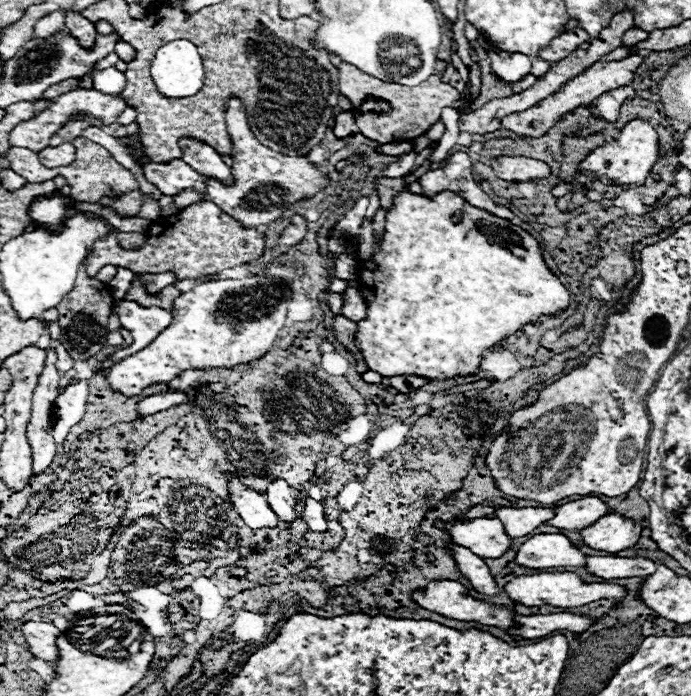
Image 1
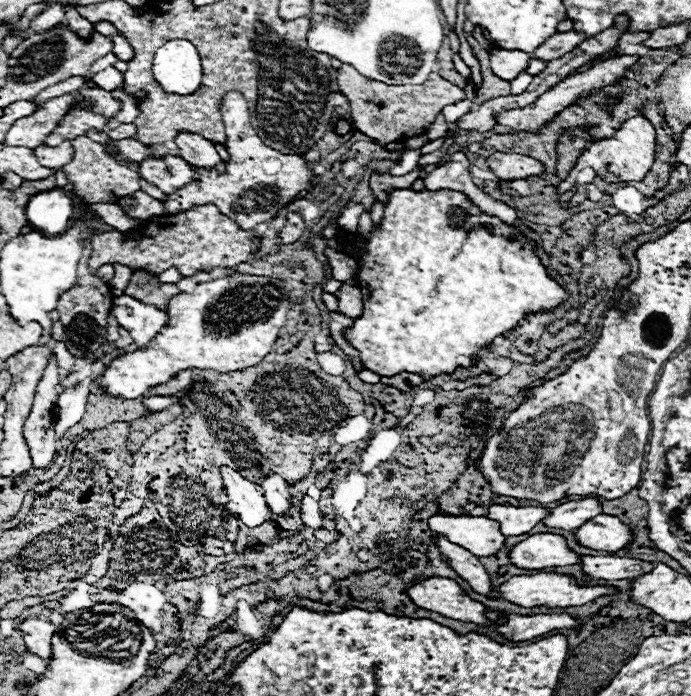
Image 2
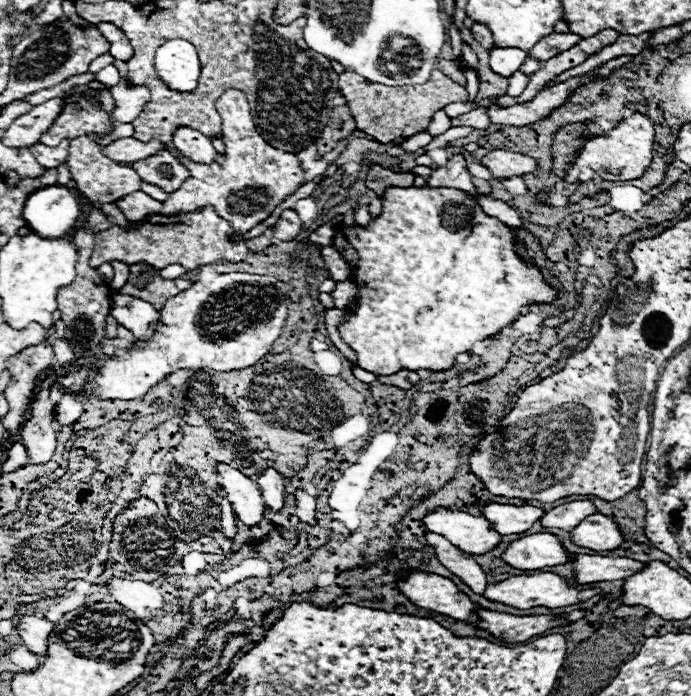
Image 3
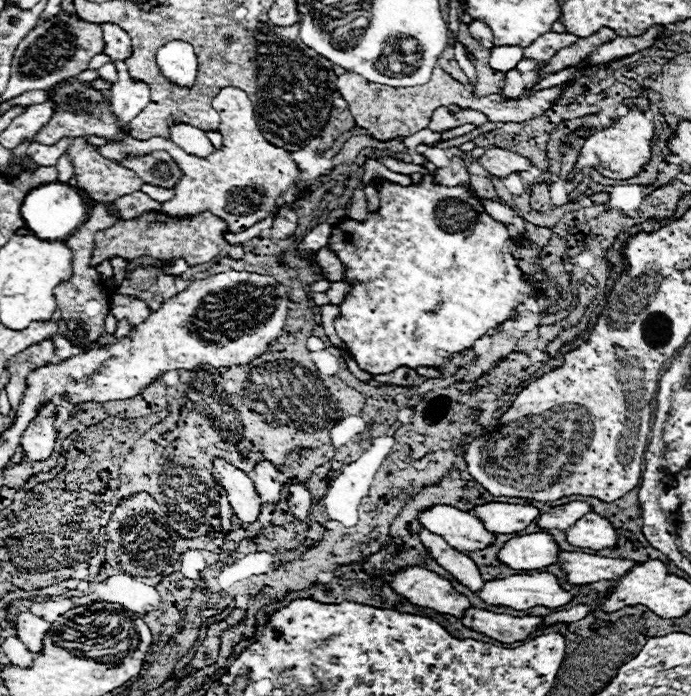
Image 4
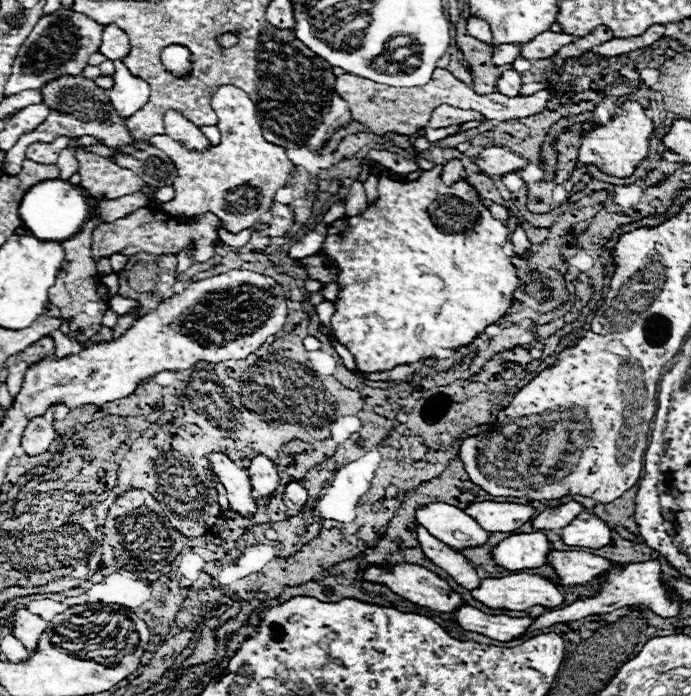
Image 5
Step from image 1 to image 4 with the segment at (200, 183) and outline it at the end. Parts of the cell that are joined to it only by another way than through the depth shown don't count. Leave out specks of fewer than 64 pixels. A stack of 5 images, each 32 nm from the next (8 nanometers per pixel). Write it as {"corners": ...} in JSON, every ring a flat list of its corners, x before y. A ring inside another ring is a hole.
{"corners":[[164,150,150,152,134,160,122,160,120,164,134,170,144,182,160,188,176,188,176,184,184,176,180,166,174,162,174,158]]}

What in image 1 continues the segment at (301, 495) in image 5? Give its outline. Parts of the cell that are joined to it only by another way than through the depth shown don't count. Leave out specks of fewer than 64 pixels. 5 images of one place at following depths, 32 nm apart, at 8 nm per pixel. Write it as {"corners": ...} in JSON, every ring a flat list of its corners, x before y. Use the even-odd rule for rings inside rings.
{"corners":[[312,498,306,500,306,508,304,508,304,520,308,522,308,526,312,528,314,532,326,532,328,530,327,516,333,512,333,509,327,509,322,500,316,501]]}

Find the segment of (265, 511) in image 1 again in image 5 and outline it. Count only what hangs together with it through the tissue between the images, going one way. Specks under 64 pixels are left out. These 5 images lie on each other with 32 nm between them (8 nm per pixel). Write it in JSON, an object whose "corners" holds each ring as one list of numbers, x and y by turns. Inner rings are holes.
{"corners":[[212,454,210,462,212,462,212,470,214,470,218,482,226,488,230,508,240,512,240,516,252,520,258,506,256,506,256,500,252,494,252,484,250,484,246,470,238,468,224,454]]}

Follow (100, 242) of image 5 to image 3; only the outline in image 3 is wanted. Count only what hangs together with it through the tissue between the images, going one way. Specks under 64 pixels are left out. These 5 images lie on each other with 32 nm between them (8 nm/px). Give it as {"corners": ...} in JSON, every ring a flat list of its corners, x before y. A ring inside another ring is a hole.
{"corners":[[200,208,196,212,186,212,184,216,162,216,152,214,138,224,122,230,112,226,94,236,94,252,90,258,90,268,98,268,104,262,120,260,128,266,146,262,154,270,162,270,170,264,182,264,184,270,196,270,198,266,222,264,222,262,242,262,248,254,248,240,230,240,236,236,234,226,218,216,214,208]]}

